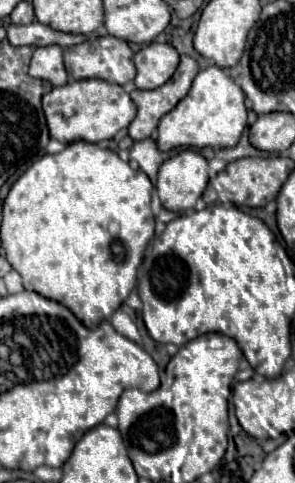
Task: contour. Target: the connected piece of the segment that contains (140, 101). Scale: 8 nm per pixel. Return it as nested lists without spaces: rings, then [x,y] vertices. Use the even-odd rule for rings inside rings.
[[[182,55],[178,69],[168,83],[164,83],[158,89],[152,89],[152,91],[134,89],[130,93],[130,97],[132,97],[134,105],[138,107],[138,115],[130,123],[128,135],[134,141],[148,139],[152,135],[152,131],[156,129],[160,117],[166,115],[168,111],[172,111],[176,107],[176,103],[188,93],[196,73],[198,73],[198,63],[192,57]]]

